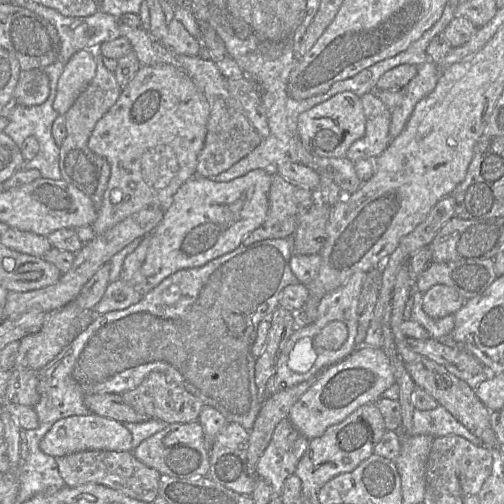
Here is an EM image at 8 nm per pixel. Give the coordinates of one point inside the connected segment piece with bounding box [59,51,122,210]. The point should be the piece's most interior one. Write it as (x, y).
(79, 166)

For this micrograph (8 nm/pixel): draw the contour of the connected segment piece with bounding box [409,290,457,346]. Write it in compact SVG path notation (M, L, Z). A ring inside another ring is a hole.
M414 292L414 303L411 317L409 320L415 321L422 325L430 334L430 338L438 340L448 346L457 346L450 338L450 334L455 326L454 315L448 315L441 319L432 319L423 310L423 293Z

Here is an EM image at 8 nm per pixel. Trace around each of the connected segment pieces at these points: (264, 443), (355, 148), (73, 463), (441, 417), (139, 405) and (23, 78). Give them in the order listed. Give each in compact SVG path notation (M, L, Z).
M319 375L292 388L277 391L262 403L260 412L249 432L247 468L250 474L256 474L256 465L268 446L276 426L288 418L291 407L316 382Z
M376 91L360 96L364 115L365 133L354 141L346 157L352 162L363 158L377 158L390 143L391 111L378 97Z
M86 450L57 457L56 462L66 486L101 484L146 503L152 503L158 496L161 474L140 462L133 451Z
M440 405L433 410L414 410L411 435L429 435L433 438L458 435L474 445L482 446L482 441L477 436Z
M152 371L135 389L121 394L125 403L137 413L167 424L197 421L204 406L203 402L188 392L181 384L173 381L164 373Z
M41 69L20 72L12 104L26 107L43 104L50 94L48 76Z

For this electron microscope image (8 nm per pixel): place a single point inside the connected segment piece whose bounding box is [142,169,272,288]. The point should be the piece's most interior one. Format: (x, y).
(205, 219)

